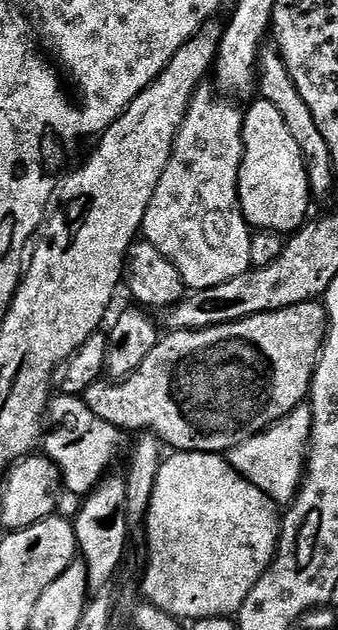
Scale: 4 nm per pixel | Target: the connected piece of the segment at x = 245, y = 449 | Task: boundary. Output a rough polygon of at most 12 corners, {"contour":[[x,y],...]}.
{"contour":[[310,405],[237,444],[229,461],[276,507],[299,493]]}

